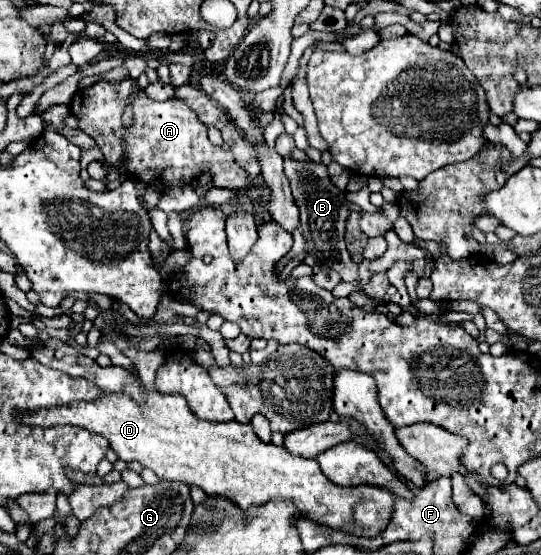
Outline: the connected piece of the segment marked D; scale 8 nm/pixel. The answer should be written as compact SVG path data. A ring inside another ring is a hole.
M159 391L147 393L149 405L137 405L123 393L109 393L101 401L79 401L73 405L43 409L33 417L25 417L25 421L27 425L41 427L75 425L91 433L99 433L109 439L111 449L119 459L127 463L139 461L159 479L179 481L189 487L197 485L209 497L229 499L241 511L281 497L291 501L301 517L329 529L341 529L347 535L377 537L389 525L393 503L397 499L391 491L375 485L339 487L321 473L315 459L291 455L285 447L277 447L273 443L265 445L255 435L251 423L201 421L191 413L181 395L165 395ZM233 467L243 467L243 471L235 471Z

